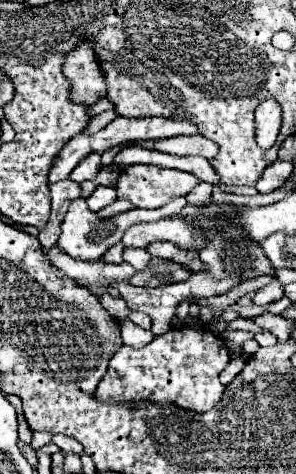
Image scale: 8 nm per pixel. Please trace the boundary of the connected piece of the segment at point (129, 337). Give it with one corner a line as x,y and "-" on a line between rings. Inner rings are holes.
122,320
120,328
122,328
124,344
128,344
132,348
142,348
142,346
146,346
146,344
150,344
154,340
154,334
150,330
144,330
144,328
136,326
130,320

